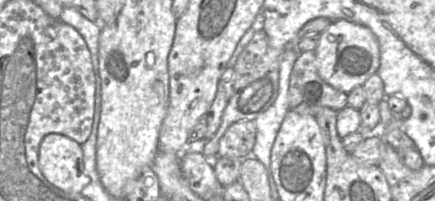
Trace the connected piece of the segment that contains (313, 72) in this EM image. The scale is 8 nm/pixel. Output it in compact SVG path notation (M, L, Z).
M302 52L296 58L289 80L288 100L290 110L312 116L323 108L338 112L348 105L347 94L333 88L318 75L314 52Z

